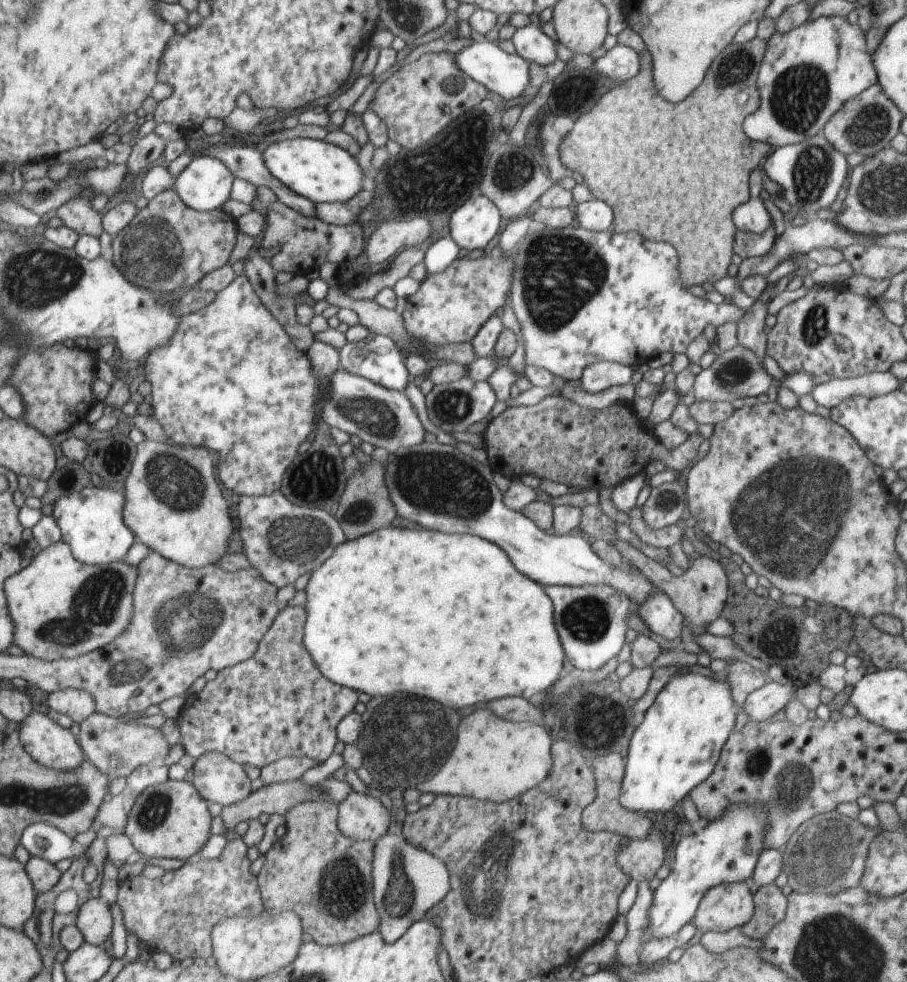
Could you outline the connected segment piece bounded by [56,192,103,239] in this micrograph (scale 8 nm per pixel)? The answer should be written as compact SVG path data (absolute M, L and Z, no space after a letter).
M97 194L78 195L78 208L70 208L72 202L64 203L56 210L57 216L62 220L63 225L75 230L76 234L92 235L99 238L102 234L103 222L100 222L100 214L92 210L92 202Z

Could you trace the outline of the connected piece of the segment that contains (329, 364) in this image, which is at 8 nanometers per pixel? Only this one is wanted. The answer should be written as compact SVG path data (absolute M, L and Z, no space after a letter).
M314 340L305 354L311 364L313 374L317 380L326 384L329 376L341 367L339 349L321 340Z

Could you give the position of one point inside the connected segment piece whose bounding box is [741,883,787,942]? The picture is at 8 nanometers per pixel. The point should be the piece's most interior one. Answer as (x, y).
(770, 903)

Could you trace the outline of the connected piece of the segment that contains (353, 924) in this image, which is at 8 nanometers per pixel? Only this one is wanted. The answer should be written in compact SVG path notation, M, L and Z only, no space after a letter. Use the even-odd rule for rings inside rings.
M326 799L304 801L285 814L287 833L278 838L265 854L266 860L258 874L264 913L280 914L294 911L302 918L303 932L308 932L319 945L341 945L372 934L380 926L380 915L373 901L371 877L374 842L355 841L344 836L337 825L338 805ZM304 900L304 906L292 904Z

